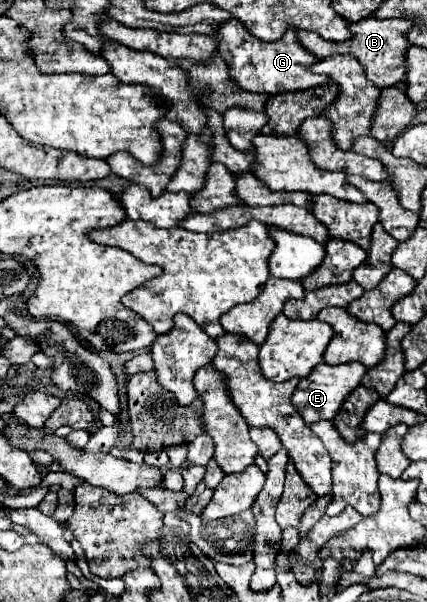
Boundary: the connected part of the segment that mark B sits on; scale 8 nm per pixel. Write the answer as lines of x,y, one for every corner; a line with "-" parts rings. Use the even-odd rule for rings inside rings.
367,18
367,20
359,20
359,22
351,22
349,24
353,38
343,40
343,42
331,42
331,40
323,40
321,36
317,36
315,32
297,32
297,38
301,42
301,46
317,56
317,58
325,58
331,54
351,54
355,56
361,66
365,68
365,76
367,80
371,80
377,88
389,88
391,84
397,84
399,80
405,78
405,50
409,46
405,34
407,28
411,28
409,20
377,20
377,18

